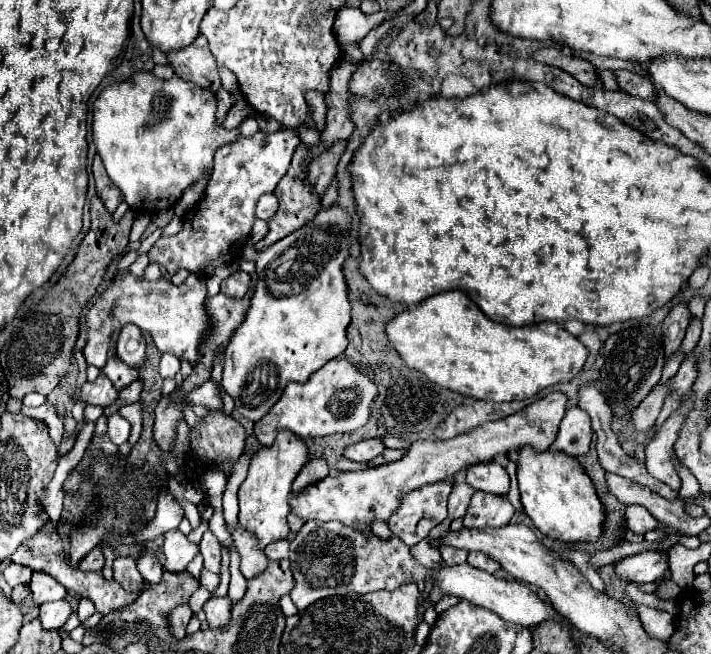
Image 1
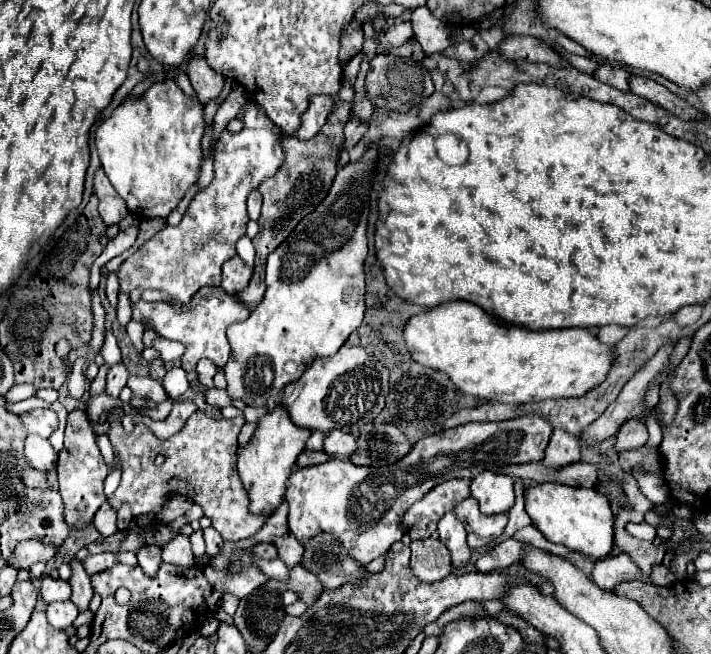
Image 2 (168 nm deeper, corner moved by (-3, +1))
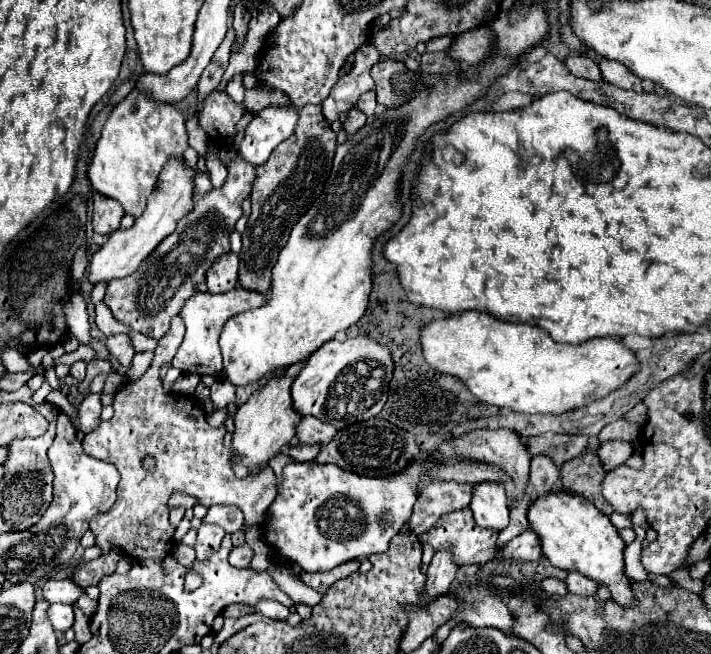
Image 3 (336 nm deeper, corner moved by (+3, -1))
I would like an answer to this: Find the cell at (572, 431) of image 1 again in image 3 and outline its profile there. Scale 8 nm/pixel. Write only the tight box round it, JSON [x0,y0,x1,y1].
[529,456,561,494]

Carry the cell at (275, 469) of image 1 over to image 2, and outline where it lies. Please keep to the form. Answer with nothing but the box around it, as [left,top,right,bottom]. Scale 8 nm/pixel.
[237,406,309,518]

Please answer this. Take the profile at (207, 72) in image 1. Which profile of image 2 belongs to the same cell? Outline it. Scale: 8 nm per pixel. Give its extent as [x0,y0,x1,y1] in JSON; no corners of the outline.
[187,54,225,104]

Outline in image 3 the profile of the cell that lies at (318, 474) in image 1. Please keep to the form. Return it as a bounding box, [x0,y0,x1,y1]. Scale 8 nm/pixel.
[289,444,321,462]

